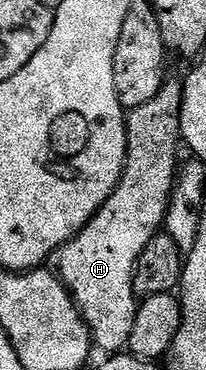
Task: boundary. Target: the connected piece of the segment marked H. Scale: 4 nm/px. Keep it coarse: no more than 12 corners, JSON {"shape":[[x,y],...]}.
{"shape":[[183,85],[127,111],[128,155],[54,258],[97,351],[134,332],[132,280],[178,169]]}

